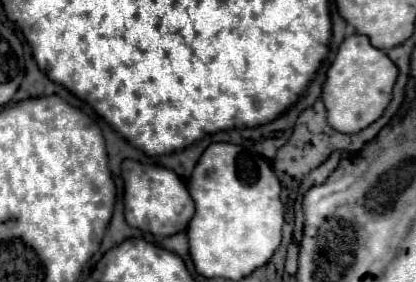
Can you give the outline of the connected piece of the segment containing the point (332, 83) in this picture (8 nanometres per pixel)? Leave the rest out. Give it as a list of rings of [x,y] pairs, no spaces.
[[[346,37],[338,47],[334,63],[326,71],[326,81],[322,85],[322,103],[328,111],[328,125],[340,133],[358,133],[374,123],[390,103],[396,75],[396,65],[380,49],[374,49],[368,37]]]

